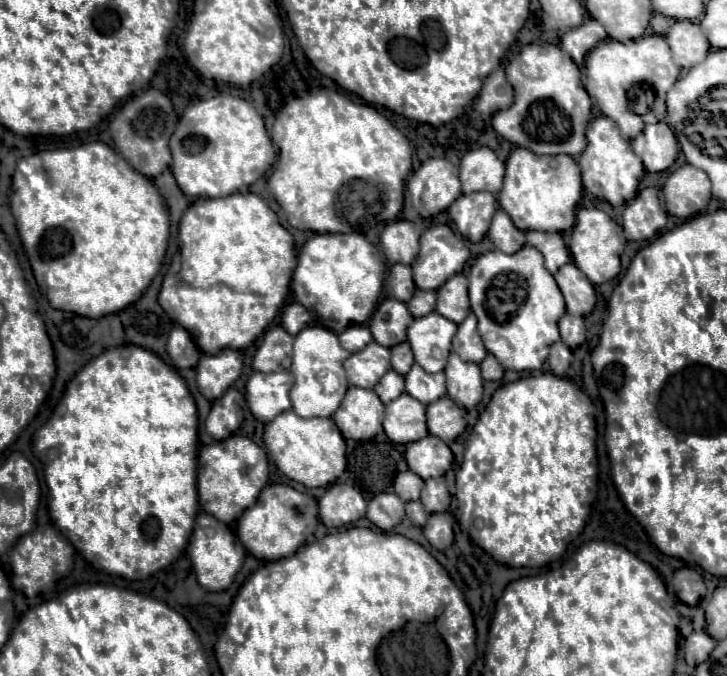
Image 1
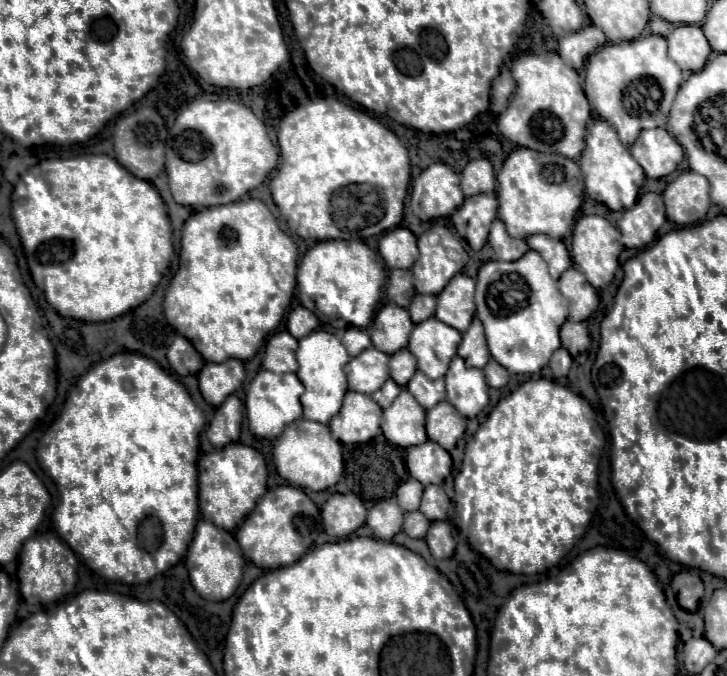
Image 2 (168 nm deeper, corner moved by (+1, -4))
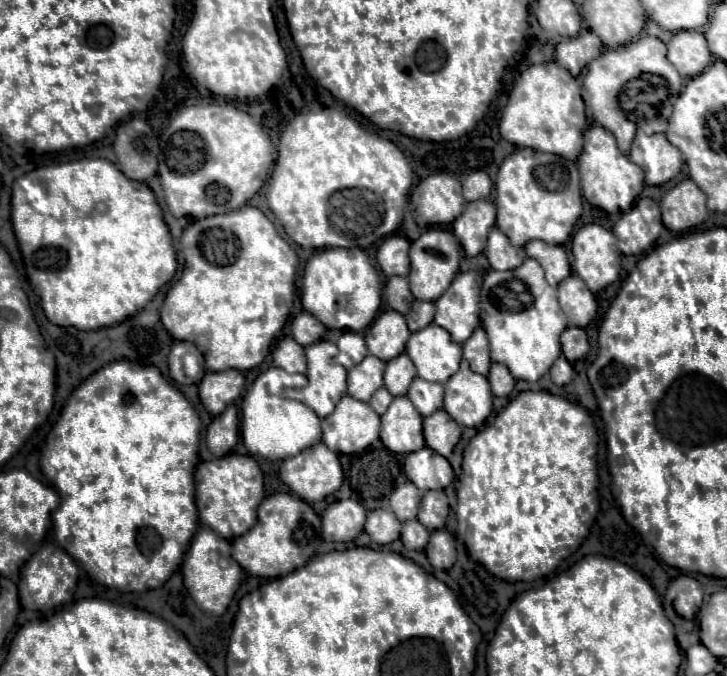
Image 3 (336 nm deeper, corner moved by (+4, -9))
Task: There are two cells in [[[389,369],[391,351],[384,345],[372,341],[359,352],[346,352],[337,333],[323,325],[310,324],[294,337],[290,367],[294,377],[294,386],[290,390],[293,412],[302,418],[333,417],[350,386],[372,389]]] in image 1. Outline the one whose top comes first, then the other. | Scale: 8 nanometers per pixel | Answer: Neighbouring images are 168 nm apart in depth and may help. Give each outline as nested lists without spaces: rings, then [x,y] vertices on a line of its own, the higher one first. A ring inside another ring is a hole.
[[[313,323],[303,328],[294,337],[291,374],[294,377],[294,386],[290,390],[292,409],[302,418],[333,417],[339,408],[342,397],[350,388],[346,378],[343,362],[350,356],[341,347],[337,333],[323,325]]]
[[[372,341],[359,352],[350,353],[343,366],[349,386],[372,389],[391,369],[391,351]]]

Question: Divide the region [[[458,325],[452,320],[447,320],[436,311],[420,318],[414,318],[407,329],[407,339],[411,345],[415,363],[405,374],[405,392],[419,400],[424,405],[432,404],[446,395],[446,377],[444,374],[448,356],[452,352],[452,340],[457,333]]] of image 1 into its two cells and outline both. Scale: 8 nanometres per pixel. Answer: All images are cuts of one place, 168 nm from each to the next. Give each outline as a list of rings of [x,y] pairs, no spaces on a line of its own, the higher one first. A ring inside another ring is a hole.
[[[436,311],[414,318],[407,329],[406,341],[411,345],[415,363],[426,372],[444,372],[457,330],[455,322]]]
[[[419,364],[405,374],[405,392],[424,405],[432,404],[446,395],[446,377],[444,372],[430,373]]]

